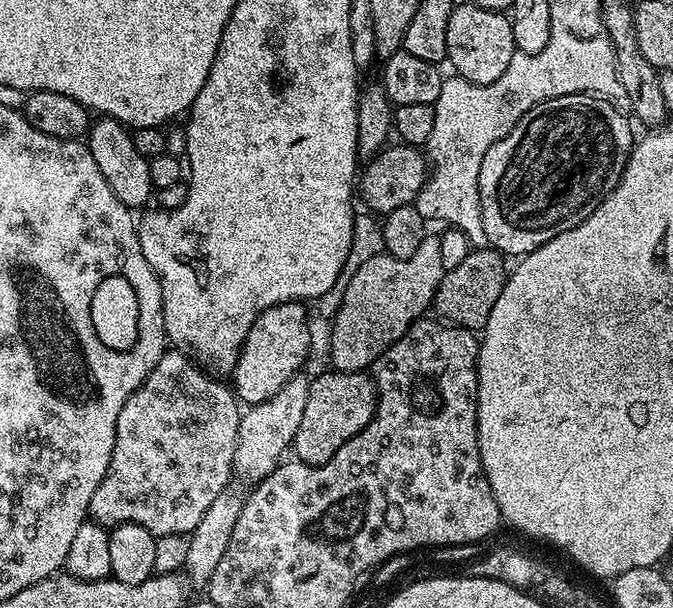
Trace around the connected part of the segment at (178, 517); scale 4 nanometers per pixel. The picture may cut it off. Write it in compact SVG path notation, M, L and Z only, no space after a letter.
M166 350L160 358L154 370L126 398L122 406L122 414L118 414L118 430L116 431L116 441L114 442L114 454L110 454L110 466L106 470L106 478L94 490L94 498L90 498L88 507L91 519L95 523L105 526L115 526L118 524L137 524L146 526L153 536L165 536L166 534L190 534L198 522L202 522L202 514L206 514L206 509L214 503L214 498L222 494L229 487L228 479L233 479L232 463L234 462L234 446L238 438L238 426L240 425L241 405L238 403L231 387L227 383L219 384L219 379L213 378L203 368L192 363L188 357L175 350Z

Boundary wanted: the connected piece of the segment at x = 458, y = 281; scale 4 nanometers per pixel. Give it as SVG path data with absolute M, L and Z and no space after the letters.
M473 248L462 258L454 270L445 272L436 287L434 308L441 312L439 315L445 321L469 330L483 329L484 323L490 318L490 310L494 310L494 302L498 302L498 294L502 294L504 283L510 275L509 265L505 257L495 248Z

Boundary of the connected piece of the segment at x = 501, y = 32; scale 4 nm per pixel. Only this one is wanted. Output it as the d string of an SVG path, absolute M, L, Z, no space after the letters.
M470 2L457 3L450 14L450 23L446 25L446 57L452 63L451 71L471 84L489 84L510 66L510 58L516 53L512 21L504 12L495 12Z

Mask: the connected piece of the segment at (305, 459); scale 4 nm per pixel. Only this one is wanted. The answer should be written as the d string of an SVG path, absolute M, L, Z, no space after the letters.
M327 371L321 376L311 377L306 394L306 410L302 410L302 426L298 426L298 434L290 445L291 451L296 451L295 459L305 464L324 464L334 458L334 454L338 454L338 450L342 450L342 446L346 446L346 442L354 438L354 434L358 434L372 421L376 412L378 388L371 375L368 377L364 372Z

